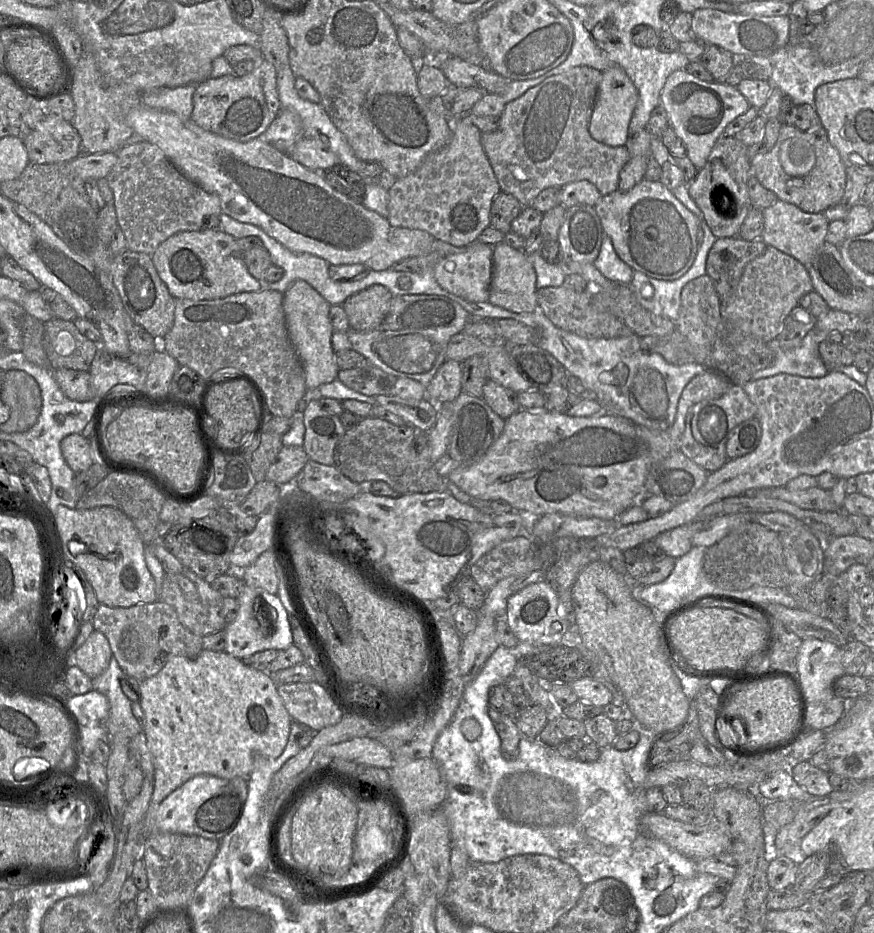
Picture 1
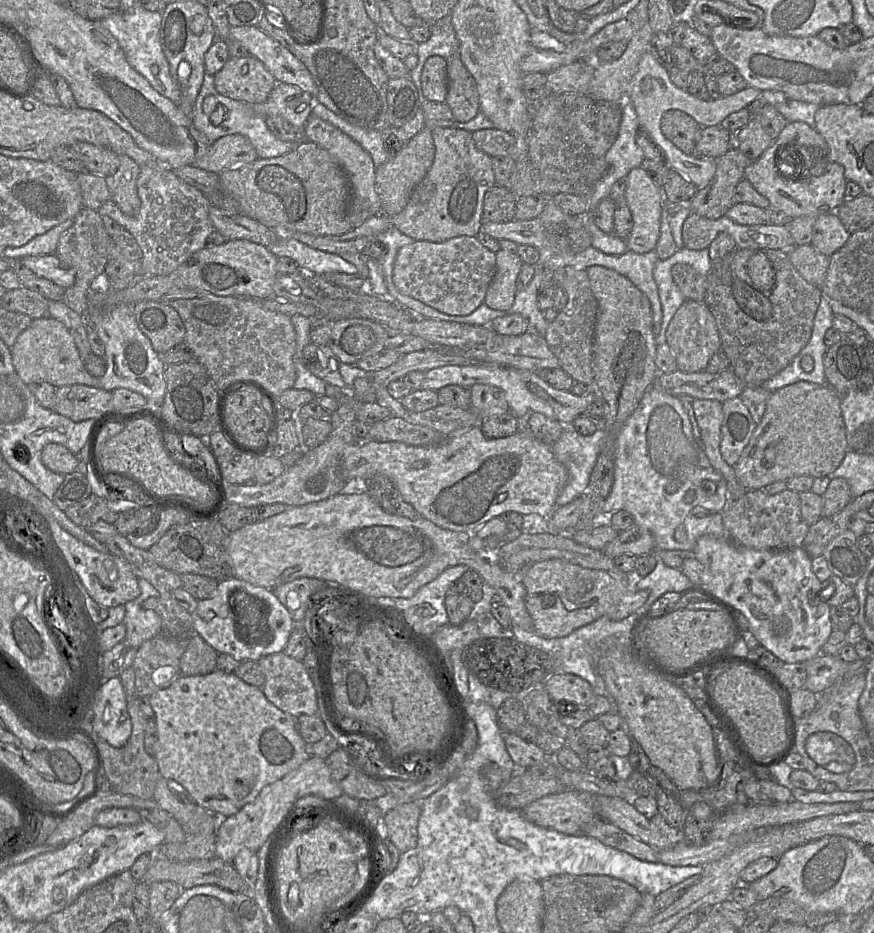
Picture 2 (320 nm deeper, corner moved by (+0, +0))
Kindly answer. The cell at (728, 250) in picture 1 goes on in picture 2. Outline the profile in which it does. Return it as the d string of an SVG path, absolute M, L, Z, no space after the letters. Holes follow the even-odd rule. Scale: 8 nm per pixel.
M736 249L734 252L731 253L731 256L728 260L724 262L724 272L720 275L720 277L708 277L708 288L706 294L705 303L709 307L715 321L717 324L718 332L720 335L722 347L721 350L727 355L730 360L730 367L733 369L734 373L747 385L747 386L762 386L767 380L778 374L782 371L785 367L787 367L792 360L801 352L801 350L807 345L811 338L812 328L814 317L816 311L820 304L821 299L821 289L816 287L810 283L808 283L794 268L792 263L788 257L788 251L786 250L779 250L779 249ZM757 251L763 251L764 255L770 261L774 271L775 271L775 283L773 287L769 290L762 290L754 282L751 280L747 264L748 260L752 255L754 255Z

